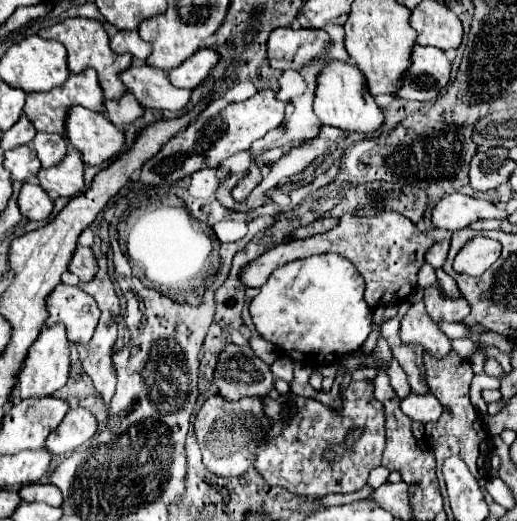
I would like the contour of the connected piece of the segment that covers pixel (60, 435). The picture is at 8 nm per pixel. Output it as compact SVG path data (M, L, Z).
M77 407L71 409L65 415L65 421L61 421L61 425L47 437L45 447L55 455L69 453L83 445L87 439L91 439L95 433L97 433L95 415L85 407Z

